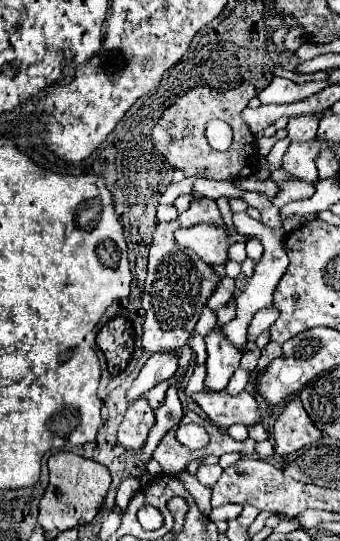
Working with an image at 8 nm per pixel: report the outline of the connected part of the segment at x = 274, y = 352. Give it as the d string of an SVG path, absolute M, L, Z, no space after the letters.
M268 343L266 345L266 349L262 351L262 357L260 357L260 361L258 361L258 367L260 369L264 369L272 359L276 359L276 357L280 357L280 353L282 353L282 347L278 345L278 343Z

